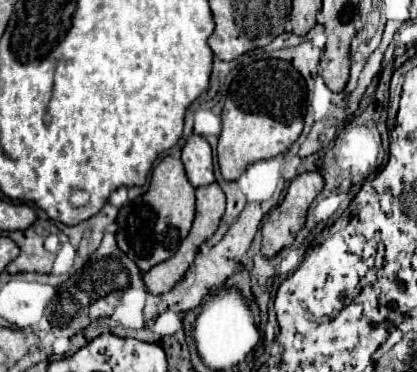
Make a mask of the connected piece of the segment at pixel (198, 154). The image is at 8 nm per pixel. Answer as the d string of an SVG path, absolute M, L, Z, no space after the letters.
M191 135L187 139L187 143L181 149L181 159L187 171L187 179L193 187L209 185L215 181L211 147L201 135Z

